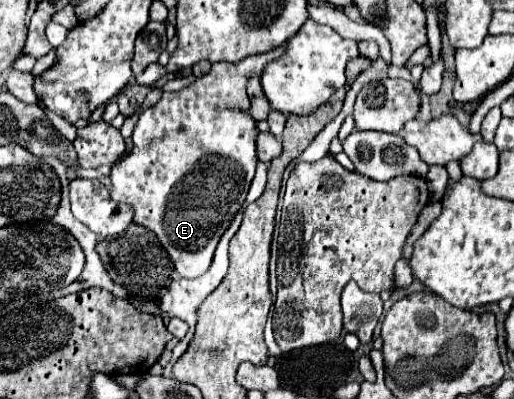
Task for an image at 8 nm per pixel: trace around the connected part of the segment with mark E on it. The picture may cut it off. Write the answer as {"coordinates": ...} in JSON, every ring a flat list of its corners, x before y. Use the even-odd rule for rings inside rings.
{"coordinates":[[282,46,282,48,276,48,274,52,266,52,266,54,258,54,258,56,248,56,248,58,244,58,244,60,238,62,238,64,216,62,216,64,212,64,212,70,210,70,206,76,194,80,190,86,182,88,180,92,164,92,162,98,160,98,160,102,158,102,156,106,152,106,152,108,148,108,148,110,144,110,144,112,140,114,140,120,138,120,136,130,134,130,134,136,132,136,132,140,134,140,132,152,124,154,124,156,112,166,112,178,110,178,110,182,112,182,112,192,110,192,110,198,116,200,116,202,124,202,124,204,128,204,128,206,134,208,134,222,140,224,140,226,146,226,148,230,152,230,152,232,158,236,160,244,164,246,164,250,168,252,168,256,170,256,170,260,172,260,172,264,174,264,174,270,176,270,182,278,196,278,196,276,202,276,202,274,208,270,208,266,210,266,210,262,212,262,212,256,214,256,214,248,218,246,220,236,222,236,222,234,226,232,226,228,232,224,236,212,242,208,242,204,244,204,244,200,246,200,250,182,252,182,252,178,254,178,256,162,258,162,258,160,256,160,256,136,258,136,258,128,256,128,256,122,254,122,254,120,250,118,250,114,246,112,246,108,248,108,248,104,250,104,248,94,246,94,246,80,248,80,250,76,260,76,260,74,262,74,262,68,264,68,270,60,276,60,282,52,284,52,284,46]]}

